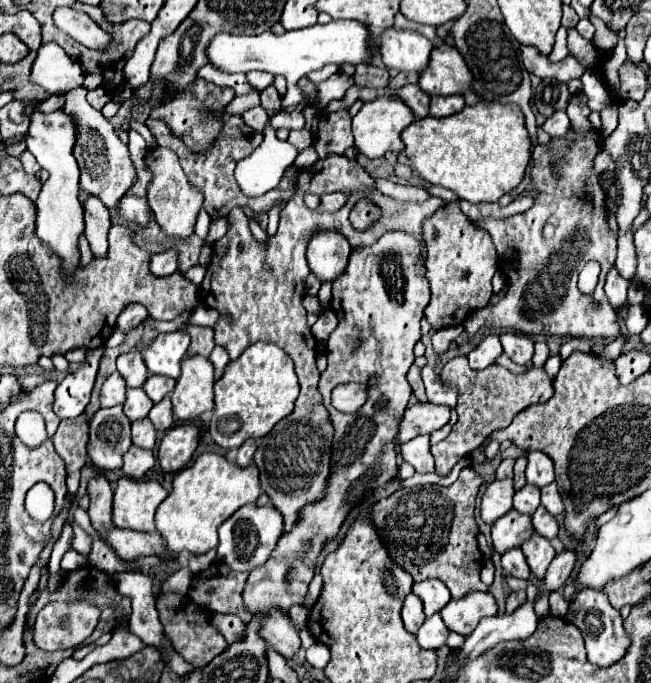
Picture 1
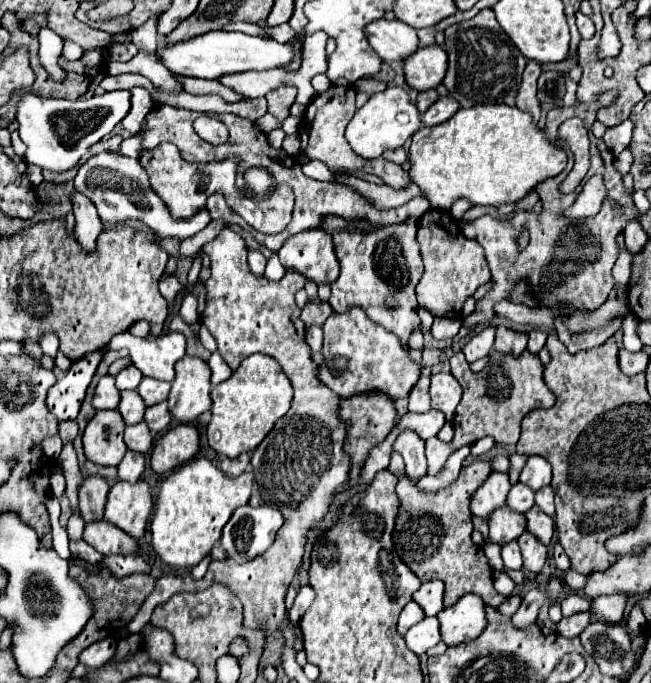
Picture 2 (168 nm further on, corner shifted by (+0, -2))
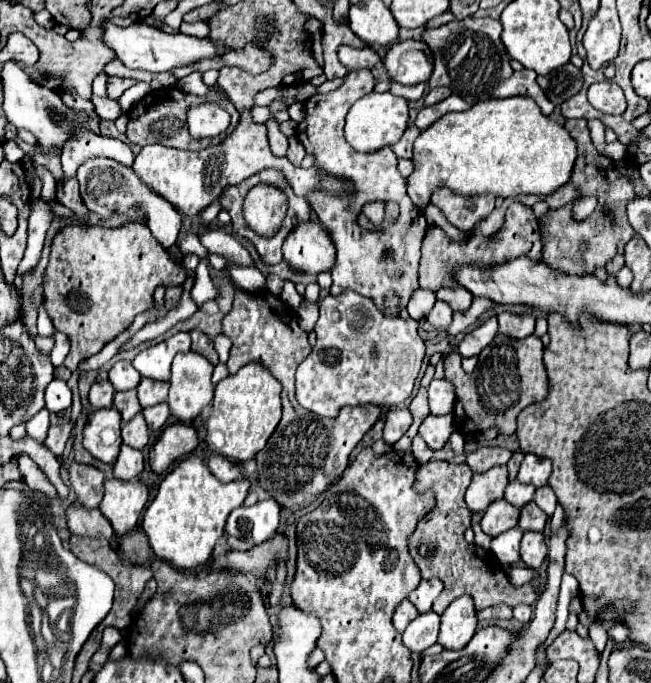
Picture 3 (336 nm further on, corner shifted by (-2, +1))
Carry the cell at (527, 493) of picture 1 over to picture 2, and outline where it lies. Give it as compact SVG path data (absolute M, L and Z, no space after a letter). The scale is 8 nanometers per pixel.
M518 482L512 486L510 494L508 494L508 508L512 508L514 512L528 512L534 506L534 490L528 488L526 484Z

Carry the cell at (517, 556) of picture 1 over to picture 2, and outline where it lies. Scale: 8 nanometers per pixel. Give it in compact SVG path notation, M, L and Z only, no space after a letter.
M516 542L502 546L502 560L504 560L506 568L522 570L522 554L520 554L520 548L518 548Z

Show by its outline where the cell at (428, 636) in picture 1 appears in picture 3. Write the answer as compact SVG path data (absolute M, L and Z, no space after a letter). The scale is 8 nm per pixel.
M434 611L418 615L402 633L404 645L414 653L422 653L424 649L436 643L438 627L440 627L440 617Z

